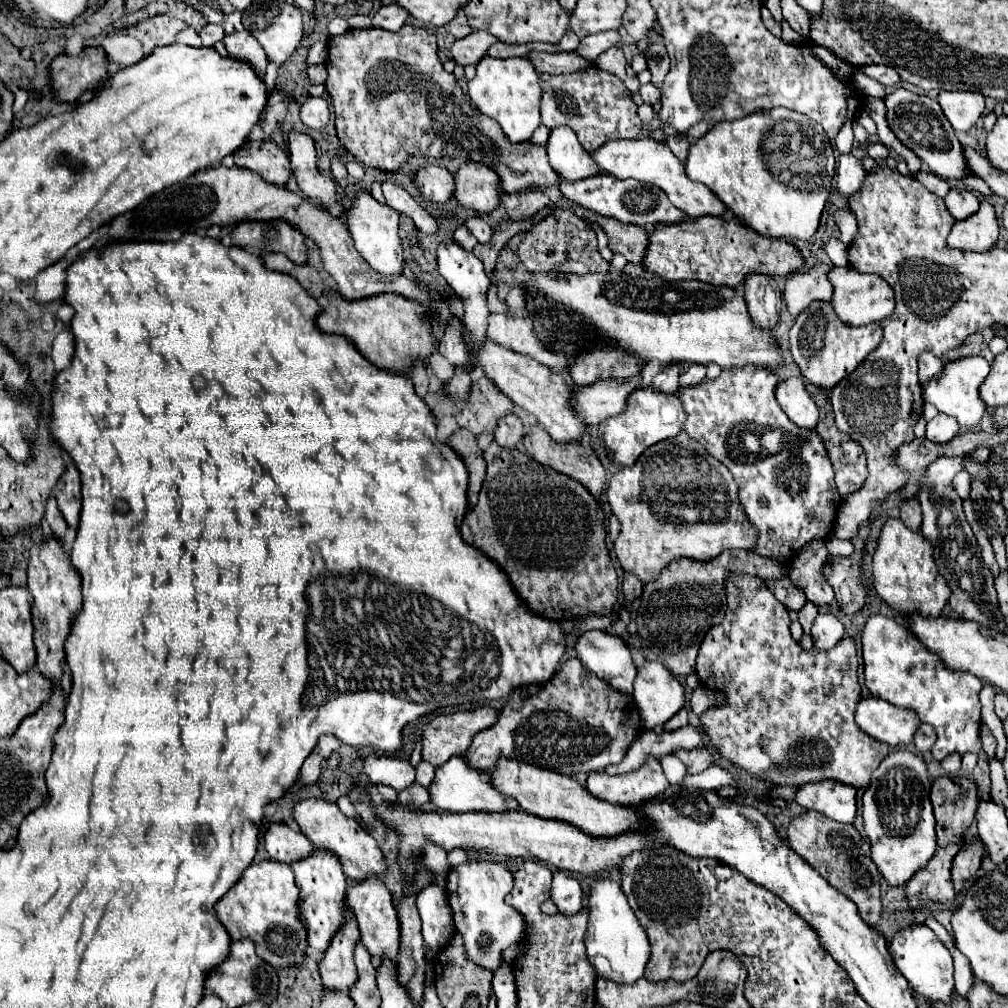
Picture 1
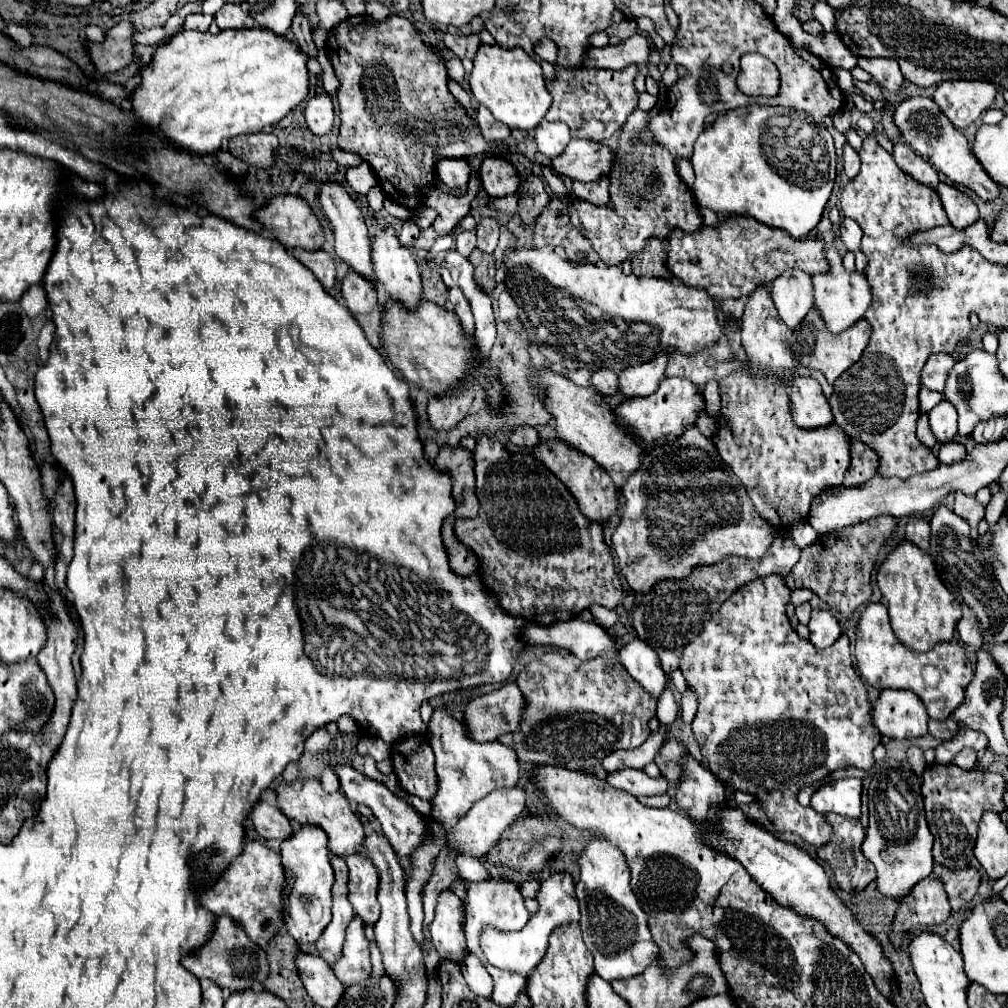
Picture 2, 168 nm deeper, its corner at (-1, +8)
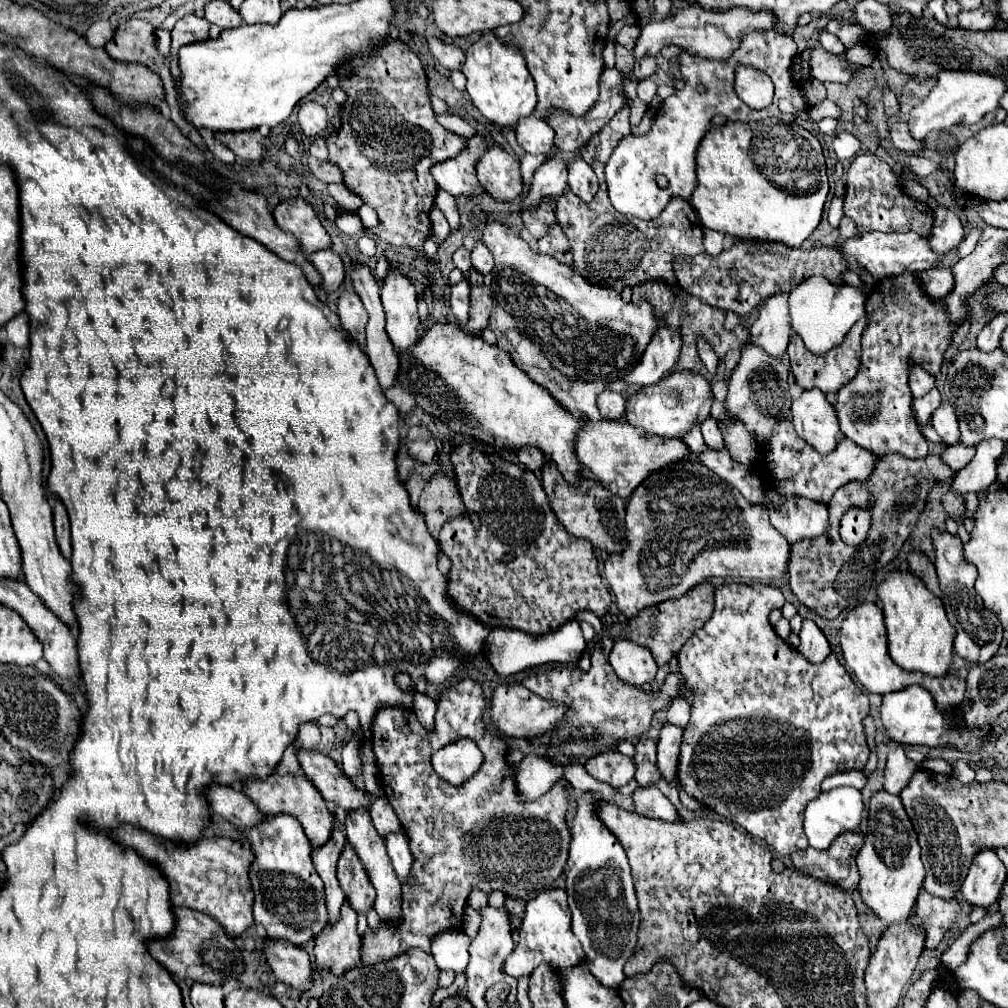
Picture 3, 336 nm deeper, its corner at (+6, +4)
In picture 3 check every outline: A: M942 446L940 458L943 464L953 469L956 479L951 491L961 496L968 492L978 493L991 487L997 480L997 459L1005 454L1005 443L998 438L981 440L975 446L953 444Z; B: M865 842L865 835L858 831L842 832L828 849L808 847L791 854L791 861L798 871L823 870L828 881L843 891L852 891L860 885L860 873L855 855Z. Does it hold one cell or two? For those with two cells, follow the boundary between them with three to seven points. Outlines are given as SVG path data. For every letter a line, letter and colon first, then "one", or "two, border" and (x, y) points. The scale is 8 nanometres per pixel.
A: two, border (974, 447), (974, 453), (967, 464), (955, 473)
B: one

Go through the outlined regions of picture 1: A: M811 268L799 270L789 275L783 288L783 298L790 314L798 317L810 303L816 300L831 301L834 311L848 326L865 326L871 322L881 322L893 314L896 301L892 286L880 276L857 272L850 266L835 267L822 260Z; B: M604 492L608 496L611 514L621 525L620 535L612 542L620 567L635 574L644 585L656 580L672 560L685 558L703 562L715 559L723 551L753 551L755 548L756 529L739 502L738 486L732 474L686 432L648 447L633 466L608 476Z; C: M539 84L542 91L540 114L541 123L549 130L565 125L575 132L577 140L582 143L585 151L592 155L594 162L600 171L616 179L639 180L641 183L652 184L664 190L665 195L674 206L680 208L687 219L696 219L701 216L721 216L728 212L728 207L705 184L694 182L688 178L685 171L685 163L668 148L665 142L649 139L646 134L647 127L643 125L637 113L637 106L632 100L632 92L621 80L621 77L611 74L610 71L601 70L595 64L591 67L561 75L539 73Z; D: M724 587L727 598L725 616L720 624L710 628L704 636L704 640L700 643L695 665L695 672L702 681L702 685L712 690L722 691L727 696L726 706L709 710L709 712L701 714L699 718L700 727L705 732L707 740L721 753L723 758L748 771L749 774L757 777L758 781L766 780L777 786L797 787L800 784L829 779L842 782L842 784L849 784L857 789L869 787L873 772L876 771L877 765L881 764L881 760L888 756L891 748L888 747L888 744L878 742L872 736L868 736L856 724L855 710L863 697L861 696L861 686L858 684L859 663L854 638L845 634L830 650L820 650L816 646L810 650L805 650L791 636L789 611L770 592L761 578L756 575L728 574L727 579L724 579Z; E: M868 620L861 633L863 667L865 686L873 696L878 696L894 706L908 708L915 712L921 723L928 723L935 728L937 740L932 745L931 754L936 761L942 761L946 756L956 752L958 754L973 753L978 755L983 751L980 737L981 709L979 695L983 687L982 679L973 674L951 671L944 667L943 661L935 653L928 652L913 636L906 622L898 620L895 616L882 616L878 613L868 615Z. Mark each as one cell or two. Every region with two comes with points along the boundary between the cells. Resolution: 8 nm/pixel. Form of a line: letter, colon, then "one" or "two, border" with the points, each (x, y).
A: two, border (835, 267), (827, 274), (832, 287), (831, 300)
B: one
C: two, border (645, 133), (634, 138), (610, 139), (601, 144), (591, 154)
D: one
E: one

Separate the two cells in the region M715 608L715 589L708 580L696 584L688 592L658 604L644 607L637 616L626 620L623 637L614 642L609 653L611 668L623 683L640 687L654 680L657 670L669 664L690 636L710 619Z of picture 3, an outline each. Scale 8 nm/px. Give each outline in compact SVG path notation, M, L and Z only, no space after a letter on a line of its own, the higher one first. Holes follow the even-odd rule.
M708 580L696 584L688 592L658 604L644 607L637 616L626 620L628 626L623 626L623 638L634 642L652 652L656 665L662 667L669 664L678 651L682 649L690 636L710 619L715 608L715 589Z
M623 637L615 640L613 646L609 661L619 680L635 687L654 680L659 666L650 650Z

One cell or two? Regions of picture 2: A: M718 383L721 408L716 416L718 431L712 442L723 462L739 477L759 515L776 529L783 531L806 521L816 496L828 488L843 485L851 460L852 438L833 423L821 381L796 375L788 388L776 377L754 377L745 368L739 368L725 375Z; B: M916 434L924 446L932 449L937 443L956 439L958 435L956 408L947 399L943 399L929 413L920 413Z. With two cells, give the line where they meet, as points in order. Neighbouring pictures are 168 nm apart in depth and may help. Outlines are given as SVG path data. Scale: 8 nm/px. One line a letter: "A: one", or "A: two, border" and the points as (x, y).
A: two, border (789, 388), (789, 410), (792, 420), (799, 427), (814, 429), (832, 423)
B: two, border (928, 413), (930, 430), (938, 442)

